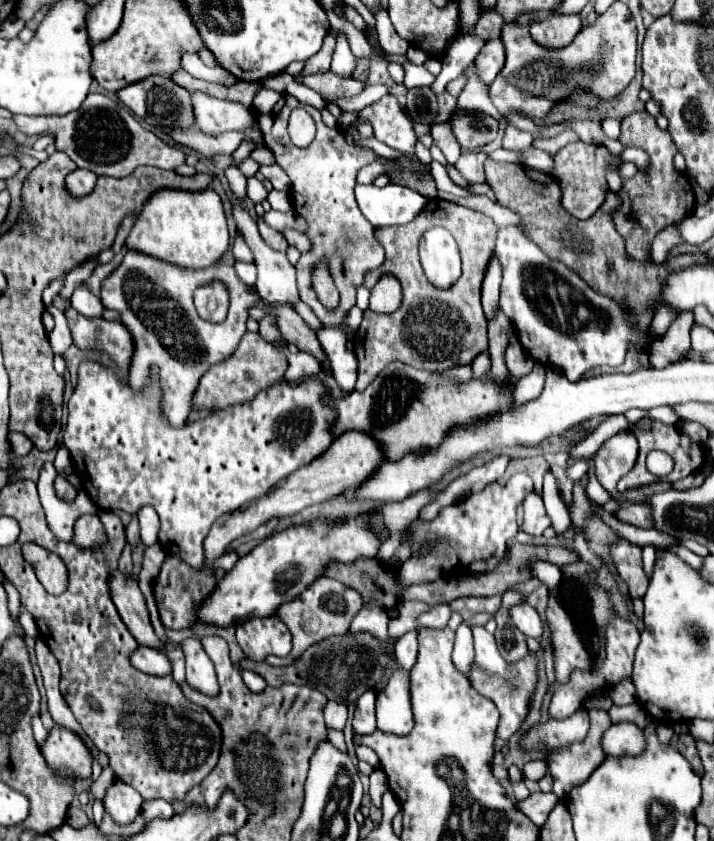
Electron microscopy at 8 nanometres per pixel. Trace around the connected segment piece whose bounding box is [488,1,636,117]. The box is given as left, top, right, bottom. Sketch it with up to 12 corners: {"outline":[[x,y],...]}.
{"outline":[[614,1],[566,49],[502,29],[500,113],[544,117],[576,89],[636,73],[636,21]]}

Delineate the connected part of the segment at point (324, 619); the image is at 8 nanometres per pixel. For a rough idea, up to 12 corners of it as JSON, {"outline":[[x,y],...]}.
{"outline":[[318,577],[276,617],[290,629],[294,663],[314,643],[348,633],[358,593]]}

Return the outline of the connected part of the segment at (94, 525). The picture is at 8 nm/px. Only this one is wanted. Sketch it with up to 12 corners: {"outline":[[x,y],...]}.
{"outline":[[80,515],[72,543],[78,547],[102,545],[98,515]]}

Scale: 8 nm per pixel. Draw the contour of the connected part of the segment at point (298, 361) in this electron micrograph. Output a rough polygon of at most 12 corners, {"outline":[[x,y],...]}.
{"outline":[[278,342],[273,345],[286,356],[288,381],[316,377],[322,371],[313,356],[291,353]]}

